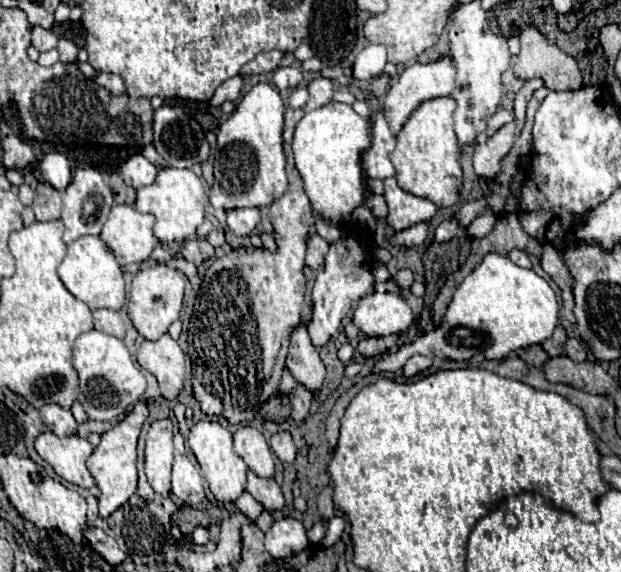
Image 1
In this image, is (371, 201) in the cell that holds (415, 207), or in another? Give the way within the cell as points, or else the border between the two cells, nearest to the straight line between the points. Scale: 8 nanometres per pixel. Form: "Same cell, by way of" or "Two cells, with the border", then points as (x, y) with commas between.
Two cells, with the border (384, 195), (388, 207), (388, 215), (385, 220)

